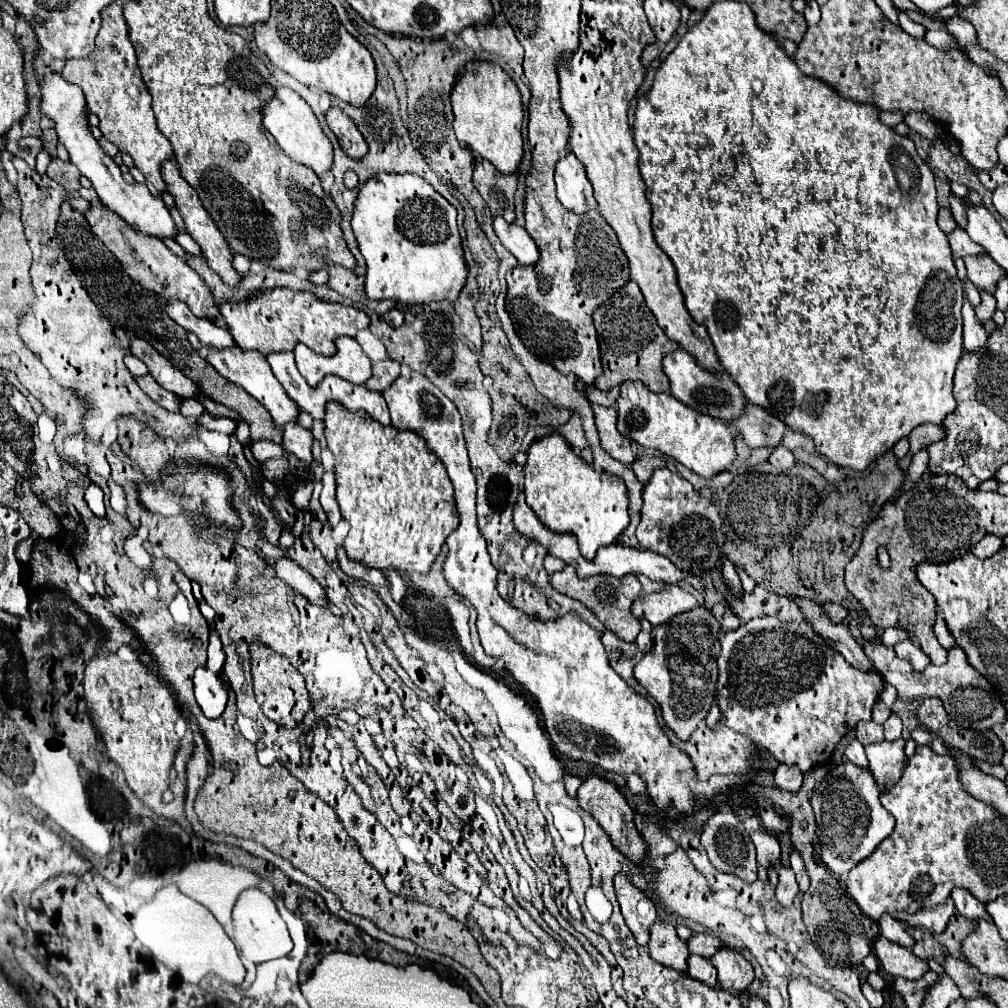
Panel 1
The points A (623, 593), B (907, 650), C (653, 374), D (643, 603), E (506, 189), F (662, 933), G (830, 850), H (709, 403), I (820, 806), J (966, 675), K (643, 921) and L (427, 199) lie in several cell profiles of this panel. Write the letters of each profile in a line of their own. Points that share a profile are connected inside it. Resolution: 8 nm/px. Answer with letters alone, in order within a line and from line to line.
A
B
C
D
E
F
G I
H
J
K
L

